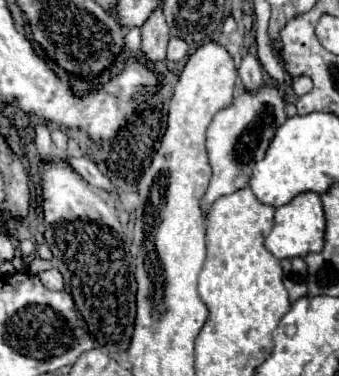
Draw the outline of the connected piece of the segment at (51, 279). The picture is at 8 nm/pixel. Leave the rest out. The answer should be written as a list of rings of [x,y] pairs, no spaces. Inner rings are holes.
[[[50,268],[50,270],[42,272],[40,280],[48,290],[64,290],[64,280],[62,280],[62,274],[58,272],[58,268]]]

